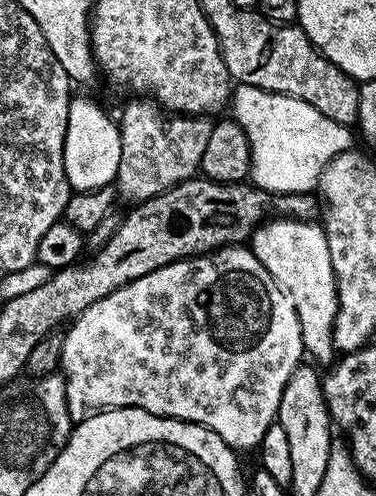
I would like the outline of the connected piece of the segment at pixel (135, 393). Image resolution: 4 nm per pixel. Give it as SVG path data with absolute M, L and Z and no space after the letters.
M248 246L217 248L216 251L208 252L204 256L175 260L134 282L123 284L106 298L91 304L81 316L75 317L63 335L64 345L59 371L64 377L68 409L73 418L80 418L105 408L141 408L155 416L168 416L172 420L188 420L192 424L202 424L214 434L221 436L233 450L259 449L266 430L271 424L277 423L282 390L286 390L286 382L290 382L294 370L301 367L303 360L300 359L305 359L306 356L302 342L302 326L298 322L294 302L286 292L282 291L278 282L274 282L270 270L266 270L266 266L258 262L258 258Z

